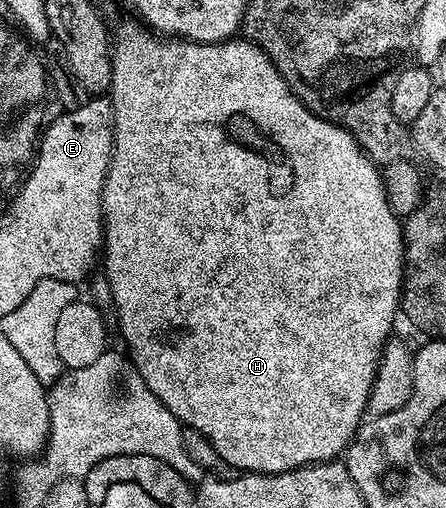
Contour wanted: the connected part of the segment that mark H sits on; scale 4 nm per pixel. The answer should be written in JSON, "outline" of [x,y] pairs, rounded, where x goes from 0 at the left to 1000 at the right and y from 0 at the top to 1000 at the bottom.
{"outline":[[[316,43],[283,45],[265,61],[251,85],[249,167],[242,173],[242,193],[256,215],[256,305],[247,313],[247,331],[238,343],[238,362],[229,374],[229,435],[233,441],[233,518],[238,510],[238,539],[233,549],[247,561],[251,604],[265,610],[265,644],[274,650],[274,667],[291,689],[289,713],[298,728],[323,742],[327,764],[408,833],[410,843],[439,844],[484,884],[491,906],[509,911],[534,931],[567,931],[572,935],[626,935],[639,927],[661,927],[673,915],[738,911],[744,900],[758,900],[794,870],[794,854],[816,831],[823,815],[821,799],[834,766],[834,750],[843,742],[848,713],[857,701],[857,681],[877,665],[883,626],[895,626],[901,593],[901,553],[910,524],[910,474],[901,469],[904,433],[874,407],[865,374],[857,362],[857,339],[850,323],[836,321],[812,287],[794,276],[785,258],[738,242],[704,226],[655,183],[655,175],[637,159],[619,128],[587,98],[549,73],[504,77],[500,85],[435,85],[426,77],[397,73],[350,73],[348,63]]]}

